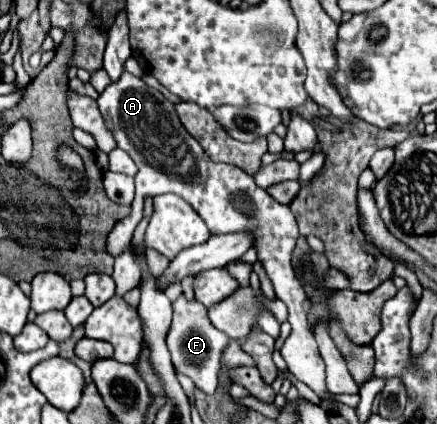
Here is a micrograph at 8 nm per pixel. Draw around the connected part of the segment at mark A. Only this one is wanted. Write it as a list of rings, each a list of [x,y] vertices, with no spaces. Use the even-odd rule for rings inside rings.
[[[122,73],[120,81],[110,83],[98,97],[98,107],[104,117],[106,127],[114,135],[120,149],[124,149],[136,163],[136,197],[132,201],[132,211],[128,217],[118,221],[106,237],[106,249],[112,257],[118,257],[124,247],[130,243],[136,225],[142,219],[142,201],[146,195],[154,197],[158,193],[176,193],[184,201],[188,201],[194,211],[202,217],[206,227],[212,233],[230,233],[240,229],[254,229],[258,247],[258,259],[262,261],[274,291],[280,301],[288,307],[288,321],[292,325],[290,337],[284,341],[280,353],[288,365],[288,371],[294,373],[296,379],[306,383],[316,391],[320,399],[328,399],[328,391],[324,385],[324,365],[322,355],[318,353],[318,345],[308,325],[308,309],[312,309],[312,301],[302,289],[296,273],[290,265],[290,257],[298,239],[298,223],[288,205],[274,201],[266,191],[258,189],[252,175],[242,171],[240,167],[214,163],[206,157],[206,151],[198,141],[182,127],[178,115],[172,119],[172,103],[160,93],[150,89],[140,77]]]

